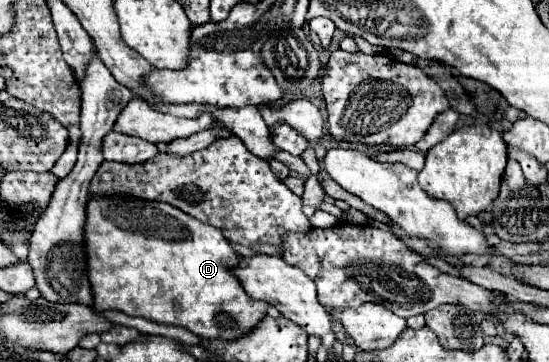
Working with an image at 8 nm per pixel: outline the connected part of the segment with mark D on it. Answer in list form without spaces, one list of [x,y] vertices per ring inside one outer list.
[[[92,197],[86,213],[88,275],[94,287],[96,309],[116,309],[156,323],[184,327],[204,339],[224,341],[234,341],[248,335],[266,317],[270,305],[264,301],[254,301],[246,295],[240,279],[234,275],[234,269],[242,257],[216,227],[202,223],[168,203],[142,199],[112,201],[108,197]]]

